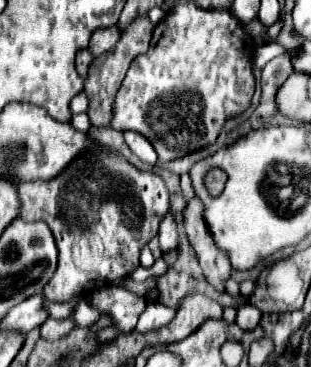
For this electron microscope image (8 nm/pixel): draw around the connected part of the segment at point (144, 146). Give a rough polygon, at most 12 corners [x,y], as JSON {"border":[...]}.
{"border":[[125,132],[131,152],[155,164],[157,152],[141,134]]}

